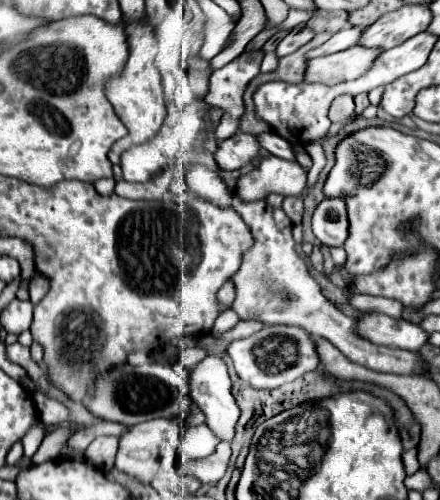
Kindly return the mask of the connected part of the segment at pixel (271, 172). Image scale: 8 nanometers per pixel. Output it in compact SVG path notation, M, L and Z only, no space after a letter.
M264 157L258 167L250 173L238 177L236 189L238 195L246 201L266 199L270 193L278 193L282 197L300 195L306 187L306 171L298 165L298 161L284 161L280 157Z

